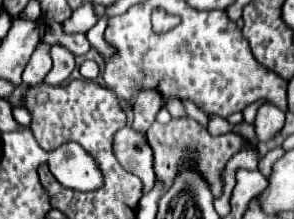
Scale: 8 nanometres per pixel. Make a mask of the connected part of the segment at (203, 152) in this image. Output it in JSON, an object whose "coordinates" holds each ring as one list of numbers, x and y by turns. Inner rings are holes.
{"coordinates":[[191,117,189,119,171,119,171,123,167,123,167,125,155,123,147,131,147,141,153,147,155,175,161,183,165,183,165,189,171,187,171,183,179,175,179,169,181,169,183,161,187,161,189,167,195,169,205,179,205,183,209,185,209,189,215,197,221,195,221,171,223,171,225,163,231,159,231,155,235,155,243,147,243,137,241,135,227,133,227,135,211,137,207,133,207,129,203,129]]}

